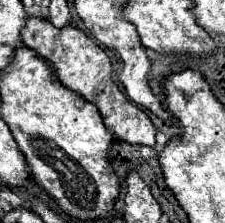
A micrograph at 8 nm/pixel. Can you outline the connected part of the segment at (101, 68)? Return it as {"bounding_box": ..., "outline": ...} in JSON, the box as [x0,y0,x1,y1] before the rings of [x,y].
{"bounding_box":[23,16,155,146],"outline":[[[27,16],[25,26],[23,26],[23,44],[31,50],[35,50],[43,60],[47,60],[57,78],[89,102],[97,104],[105,126],[119,138],[131,144],[145,144],[145,146],[155,146],[155,128],[151,124],[151,118],[147,116],[145,110],[135,106],[115,84],[111,76],[111,60],[105,54],[105,50],[95,44],[85,32],[79,28],[67,24],[63,28],[53,26],[49,20],[39,18],[39,16]]]}

